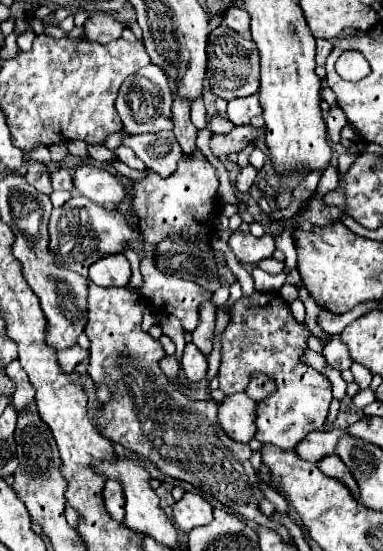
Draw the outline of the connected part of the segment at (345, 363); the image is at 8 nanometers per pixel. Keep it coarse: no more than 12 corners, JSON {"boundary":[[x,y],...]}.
{"boundary":[[339,335],[323,349],[325,361],[343,371],[351,367],[347,347],[341,345]]}

